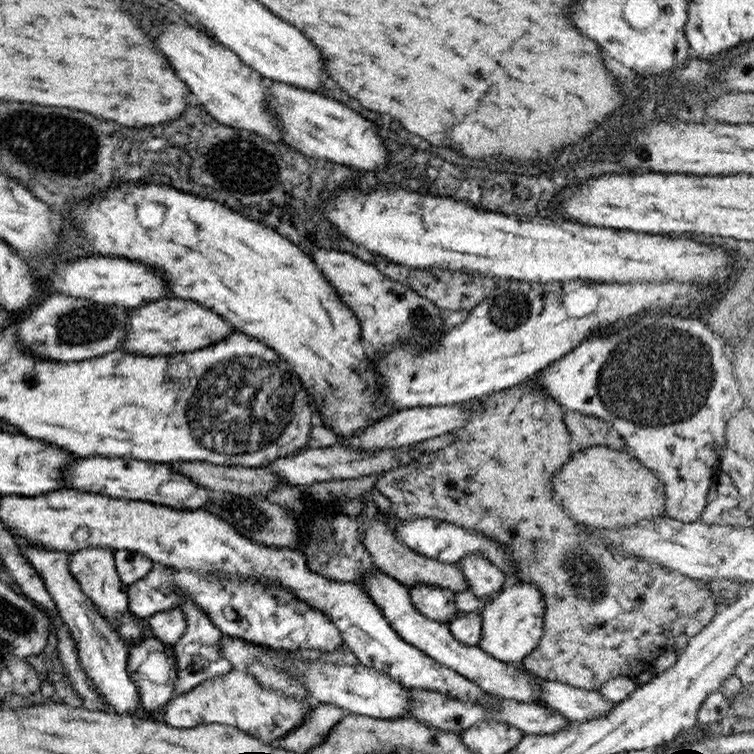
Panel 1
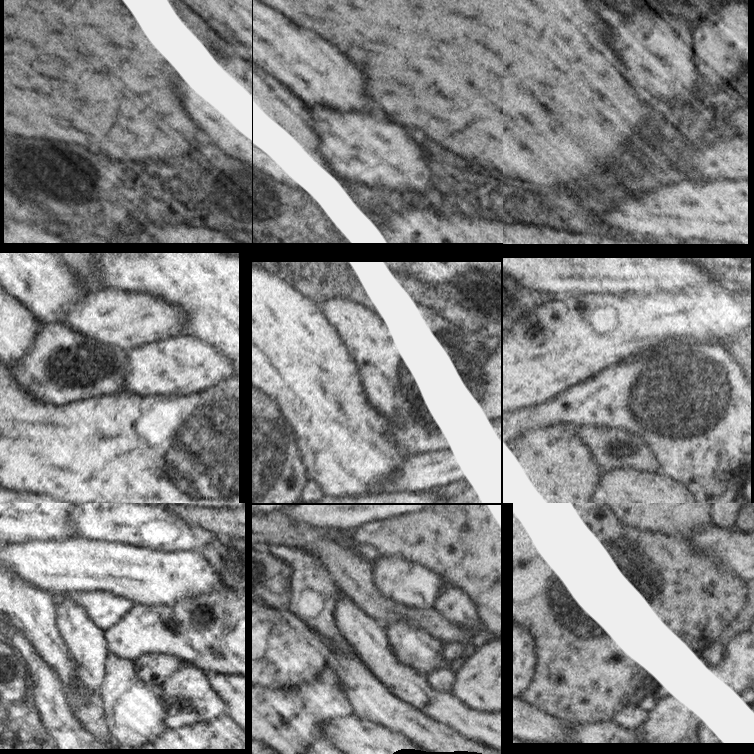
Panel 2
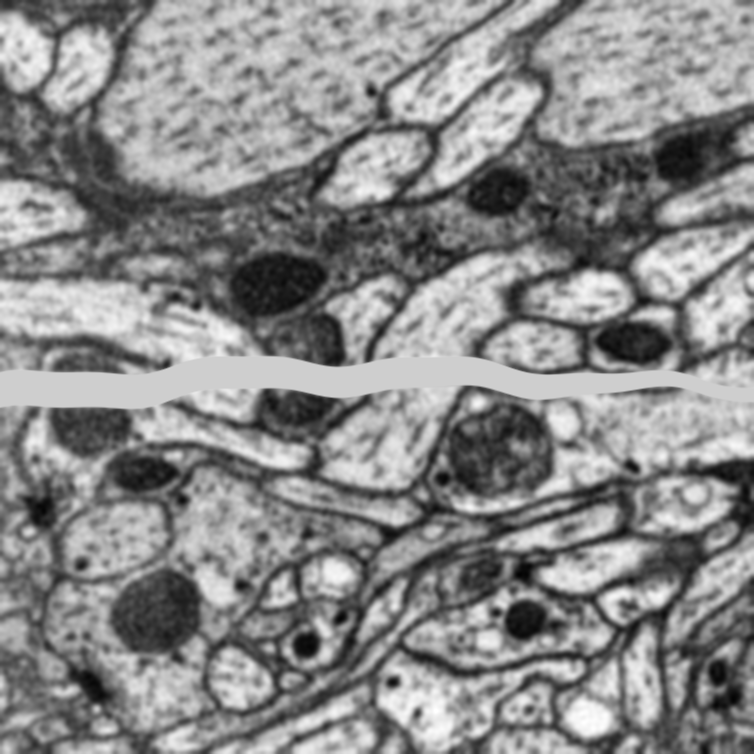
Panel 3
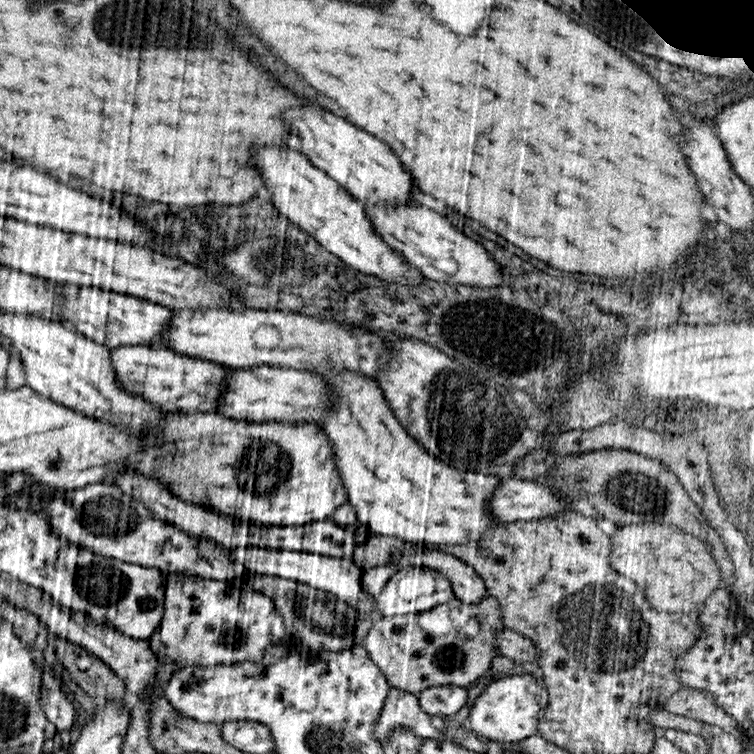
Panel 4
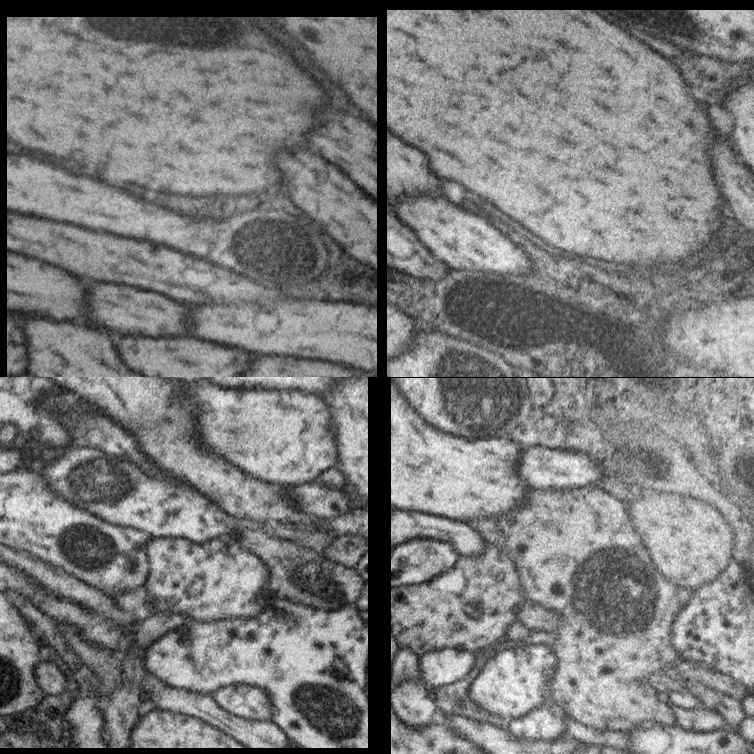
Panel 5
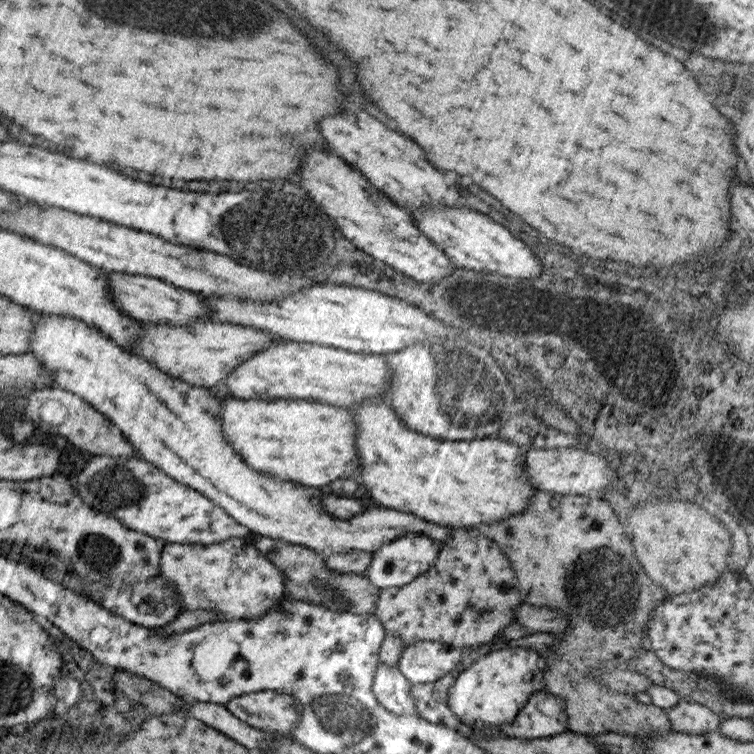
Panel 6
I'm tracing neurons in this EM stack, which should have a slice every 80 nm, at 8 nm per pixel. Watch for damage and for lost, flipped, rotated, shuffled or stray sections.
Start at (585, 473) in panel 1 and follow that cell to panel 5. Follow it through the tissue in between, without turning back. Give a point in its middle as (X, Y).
(691, 543)

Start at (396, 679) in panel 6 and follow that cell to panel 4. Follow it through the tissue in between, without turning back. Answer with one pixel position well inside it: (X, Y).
(401, 748)

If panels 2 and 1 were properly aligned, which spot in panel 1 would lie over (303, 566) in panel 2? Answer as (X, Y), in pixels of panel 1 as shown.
(314, 521)

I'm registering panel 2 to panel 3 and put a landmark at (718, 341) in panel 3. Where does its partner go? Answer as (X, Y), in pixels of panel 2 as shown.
(8, 362)

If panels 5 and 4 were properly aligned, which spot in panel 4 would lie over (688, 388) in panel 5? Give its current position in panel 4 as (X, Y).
(681, 424)

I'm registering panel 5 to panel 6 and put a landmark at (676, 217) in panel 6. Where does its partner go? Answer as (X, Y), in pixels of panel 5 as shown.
(685, 227)

